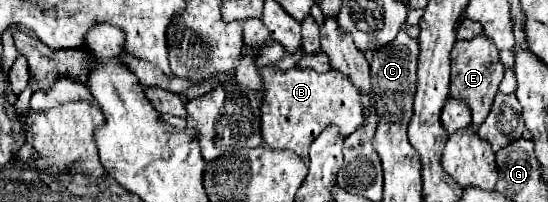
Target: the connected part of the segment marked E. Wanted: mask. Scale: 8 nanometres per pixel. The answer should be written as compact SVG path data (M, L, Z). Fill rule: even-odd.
M480 35L470 41L456 41L452 49L452 81L450 81L450 95L456 99L464 99L472 111L472 129L484 121L490 113L490 105L498 93L498 85L504 77L504 65L498 57L498 49L488 37Z

